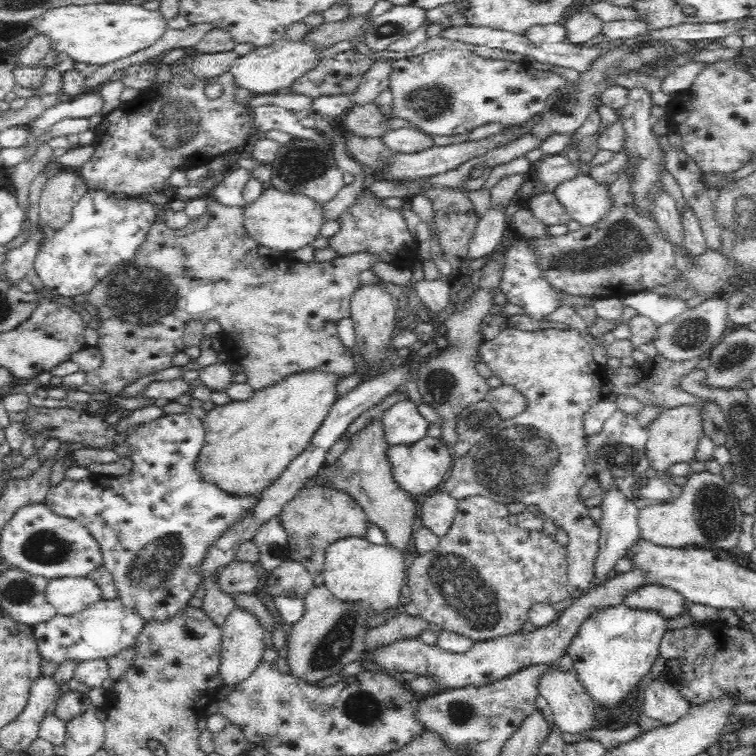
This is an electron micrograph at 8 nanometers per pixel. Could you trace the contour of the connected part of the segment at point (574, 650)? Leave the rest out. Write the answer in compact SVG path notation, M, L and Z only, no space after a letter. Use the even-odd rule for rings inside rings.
M622 603L618 606L608 606L604 608L604 610L600 610L598 612L594 612L594 614L590 614L590 618L586 618L586 622L580 626L580 630L578 630L578 634L574 638L574 642L568 648L567 654L573 659L573 669L578 673L578 679L582 681L582 685L586 689L586 692L589 694L590 698L594 702L598 701L600 705L604 706L617 706L624 700L624 696L628 696L632 690L635 690L636 684L642 680L642 677L650 670L650 667L653 666L653 663L659 658L660 644L662 638L664 638L664 634L669 631L668 627L668 619L657 610L652 609L628 609L627 606Z

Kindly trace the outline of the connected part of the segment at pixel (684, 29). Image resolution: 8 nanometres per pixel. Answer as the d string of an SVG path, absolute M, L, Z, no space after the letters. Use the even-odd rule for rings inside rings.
M738 19L737 21L729 20L723 23L700 23L694 25L684 23L662 31L648 31L648 34L651 34L655 40L678 38L679 40L699 43L704 41L718 42L721 39L736 35L736 32L744 29L742 19Z

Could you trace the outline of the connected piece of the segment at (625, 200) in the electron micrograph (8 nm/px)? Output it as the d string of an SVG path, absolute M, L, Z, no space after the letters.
M627 160L628 162L626 163L626 167L623 170L623 173L621 174L621 178L616 181L616 182L612 182L612 184L606 185L606 191L609 193L609 201L610 201L610 206L608 209L608 212L601 218L598 219L598 222L595 222L593 225L588 225L588 226L583 226L581 227L579 230L577 231L570 231L568 232L568 234L564 234L564 236L558 236L558 237L550 237L550 238L542 238L542 240L530 240L530 245L532 245L532 247L534 247L534 251L536 251L536 253L538 253L538 265L540 265L542 267L542 271L544 271L544 275L546 275L546 279L548 279L548 281L550 281L550 285L556 287L556 289L559 290L559 292L564 292L567 294L570 294L572 296L580 296L580 295L588 295L589 297L594 296L594 298L597 297L616 297L621 299L624 295L629 295L629 294L634 294L634 293L640 293L640 292L644 292L644 291L650 291L654 286L656 286L657 284L668 284L669 282L672 282L677 274L677 268L676 266L674 266L674 251L673 248L671 247L671 244L669 243L669 240L666 238L665 232L660 229L656 223L654 223L654 221L651 220L646 220L645 218L642 218L641 216L638 216L636 214L636 211L633 209L633 206L631 205L631 198L629 195L628 190L630 190L630 187L628 187L628 179L626 179L626 168L628 168L628 164L630 164L630 161Z

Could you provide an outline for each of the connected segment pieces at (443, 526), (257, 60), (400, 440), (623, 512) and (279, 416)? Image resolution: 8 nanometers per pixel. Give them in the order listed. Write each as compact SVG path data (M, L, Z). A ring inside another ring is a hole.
M443 491L438 494L427 494L422 500L424 505L418 524L428 528L439 540L445 538L454 523L459 501L450 498Z
M280 38L269 46L254 47L245 56L238 56L232 64L230 72L235 77L237 86L248 89L250 96L267 93L276 94L278 90L287 88L306 72L315 70L321 62L321 58L319 58L321 51L315 42L305 42L304 39L288 40Z
M401 401L390 407L381 418L381 427L383 430L383 437L386 444L392 445L411 445L418 442L421 438L426 436L427 426L429 422L426 421L420 413L418 407L411 401Z
M610 485L609 488L604 489L601 494L602 520L598 525L601 529L601 536L599 539L599 552L595 567L595 584L600 586L606 581L606 574L614 568L614 564L624 556L624 552L640 538L640 530L638 530L638 508L631 500L628 500L622 491L618 490L616 485Z
M318 369L289 374L272 386L254 391L245 401L229 401L216 405L203 418L204 444L197 460L198 473L206 482L214 483L230 494L253 495L262 492L282 474L294 458L298 458L308 446L332 405L339 399L338 373Z

